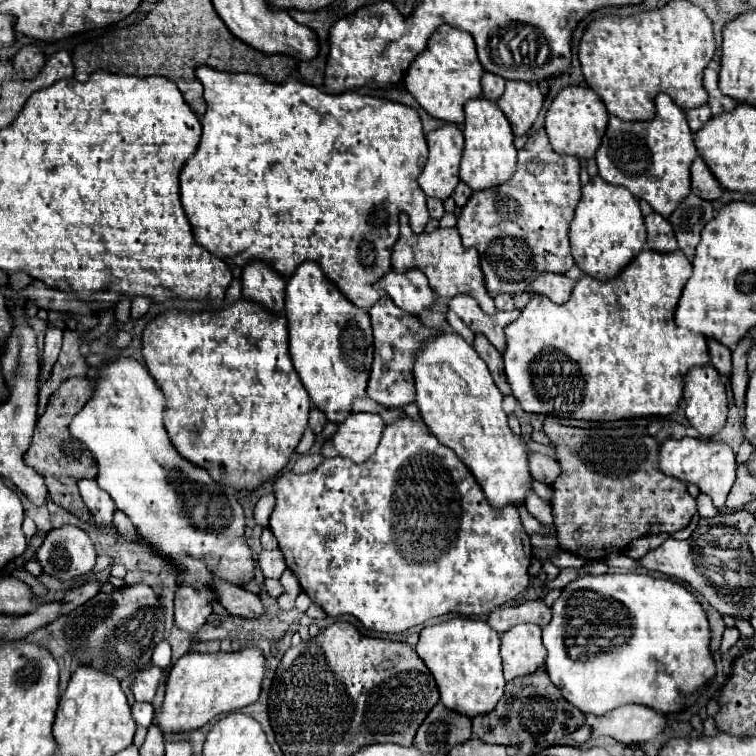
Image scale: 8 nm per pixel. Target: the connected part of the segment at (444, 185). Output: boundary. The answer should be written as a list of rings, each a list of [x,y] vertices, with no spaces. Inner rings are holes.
[[[447,123],[435,131],[427,133],[429,159],[423,173],[419,175],[419,185],[429,197],[447,199],[459,183],[459,161],[463,153],[463,133],[457,125]]]

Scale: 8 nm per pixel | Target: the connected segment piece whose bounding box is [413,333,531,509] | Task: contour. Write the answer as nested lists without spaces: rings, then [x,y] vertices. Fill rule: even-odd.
[[[439,333],[425,341],[421,349],[415,353],[413,363],[415,377],[415,405],[419,407],[421,419],[429,425],[431,433],[447,447],[451,447],[457,457],[471,469],[477,483],[485,491],[487,501],[501,509],[507,503],[523,503],[527,491],[531,489],[531,475],[527,467],[527,449],[523,447],[525,439],[515,437],[507,425],[507,413],[503,411],[503,395],[499,387],[493,383],[493,377],[485,365],[485,361],[477,355],[473,345],[469,345],[457,333]]]

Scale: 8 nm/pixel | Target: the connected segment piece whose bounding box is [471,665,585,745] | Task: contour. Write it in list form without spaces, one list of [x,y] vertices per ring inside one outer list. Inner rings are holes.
[[[541,665],[541,669],[537,669],[535,673],[509,681],[505,695],[499,699],[497,707],[491,713],[475,715],[471,723],[473,735],[485,743],[517,745],[523,741],[535,741],[539,745],[551,745],[563,735],[571,735],[575,729],[579,729],[585,723],[585,715],[569,705],[565,697],[561,697],[559,689],[549,681],[547,669]]]

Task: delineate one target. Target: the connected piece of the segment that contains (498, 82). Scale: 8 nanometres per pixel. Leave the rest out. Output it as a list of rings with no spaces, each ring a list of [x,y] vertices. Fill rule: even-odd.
[[[483,73],[481,77],[481,85],[483,85],[483,95],[489,101],[497,101],[503,95],[505,89],[505,79],[497,77],[495,73]]]

